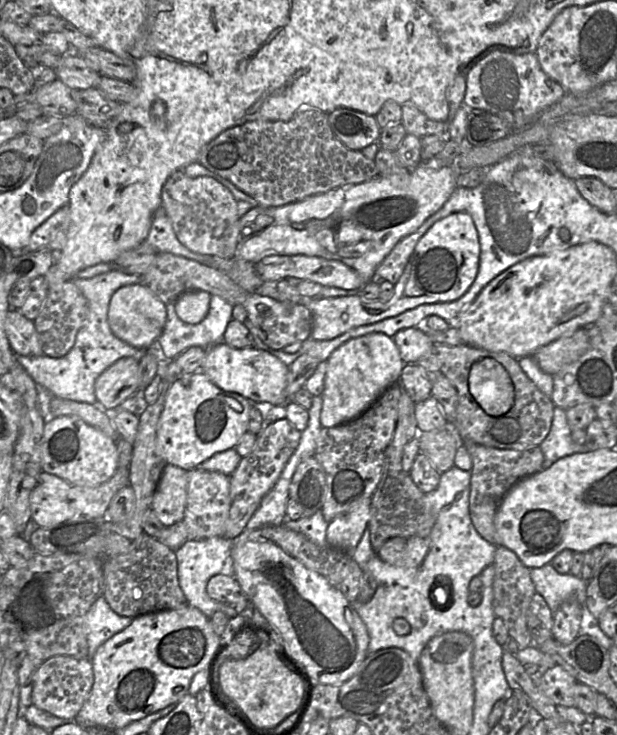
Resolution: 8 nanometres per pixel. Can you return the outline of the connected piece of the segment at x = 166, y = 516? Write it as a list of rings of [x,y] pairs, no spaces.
[[[167,464],[152,501],[152,509],[165,527],[183,520],[187,505],[187,488],[187,471]]]

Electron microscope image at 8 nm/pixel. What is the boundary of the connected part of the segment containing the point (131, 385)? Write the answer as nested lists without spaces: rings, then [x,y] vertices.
[[[133,357],[116,361],[98,376],[94,384],[97,403],[106,412],[120,410],[117,408],[139,390],[139,361]]]

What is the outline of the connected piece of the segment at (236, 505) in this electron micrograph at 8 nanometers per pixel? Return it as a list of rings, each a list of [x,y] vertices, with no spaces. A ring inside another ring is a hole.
[[[287,418],[265,424],[257,435],[252,451],[241,459],[230,476],[231,505],[223,538],[234,540],[243,533],[262,498],[273,488],[280,477],[287,461],[297,448],[300,437],[301,432]]]

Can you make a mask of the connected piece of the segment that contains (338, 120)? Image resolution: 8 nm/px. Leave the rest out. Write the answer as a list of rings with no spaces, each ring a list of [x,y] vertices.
[[[351,108],[326,112],[332,131],[347,148],[362,150],[372,143],[378,143],[382,129],[373,114]]]

